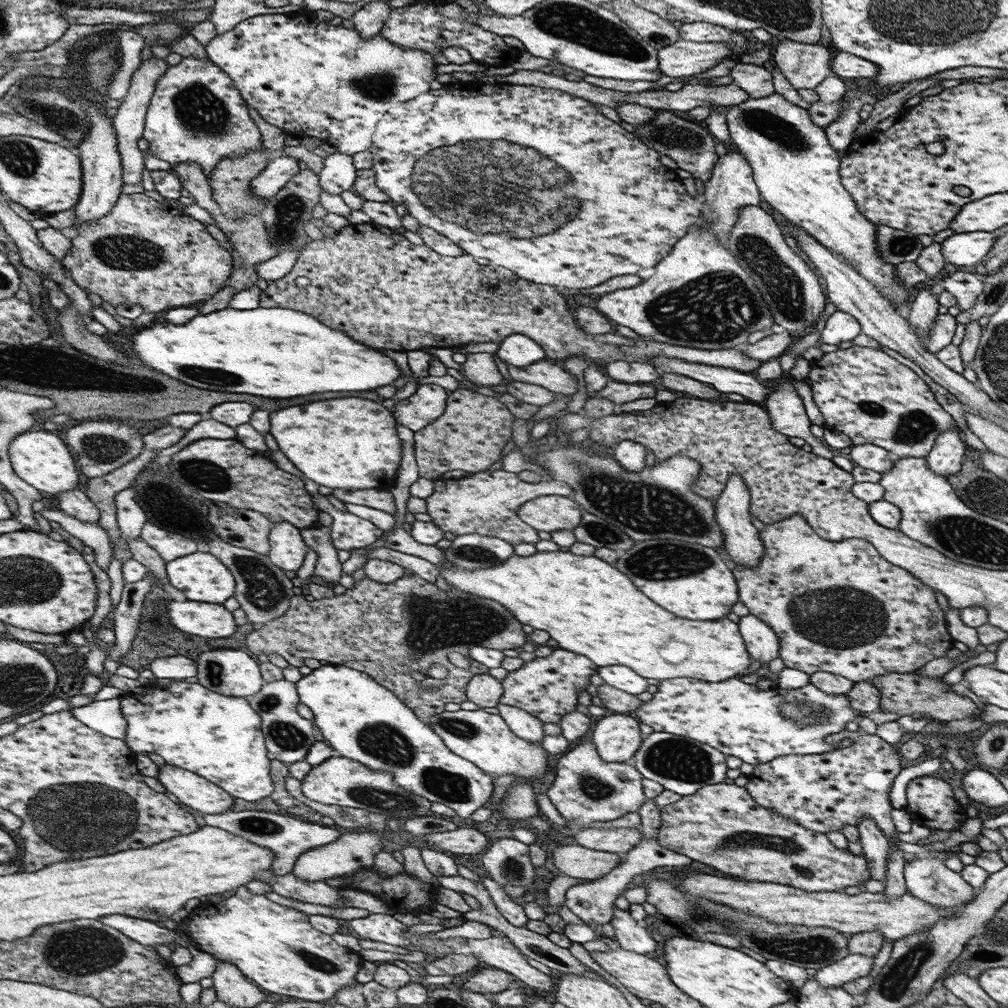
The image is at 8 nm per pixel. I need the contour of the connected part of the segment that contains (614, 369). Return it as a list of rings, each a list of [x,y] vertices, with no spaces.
[[[642,361],[636,363],[610,362],[605,370],[609,379],[626,384],[647,384],[659,380],[662,376],[654,365]]]

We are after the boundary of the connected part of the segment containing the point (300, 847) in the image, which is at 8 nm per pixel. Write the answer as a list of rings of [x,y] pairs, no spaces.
[[[228,810],[222,814],[204,814],[204,824],[206,826],[214,826],[222,828],[230,834],[242,836],[248,842],[268,848],[270,852],[274,852],[274,863],[271,864],[272,875],[282,876],[283,874],[291,873],[296,860],[308,850],[329,844],[334,840],[340,838],[341,833],[334,830],[333,827],[322,825],[320,822],[311,823],[304,822],[300,818],[293,817],[292,815],[283,812],[273,813],[268,811],[244,810],[234,811]]]

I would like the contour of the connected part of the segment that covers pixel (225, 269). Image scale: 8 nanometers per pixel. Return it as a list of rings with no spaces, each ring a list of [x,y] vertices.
[[[144,193],[122,194],[119,196],[118,202],[115,207],[102,218],[95,221],[88,221],[81,225],[76,225],[78,234],[72,239],[73,246],[68,251],[68,254],[61,260],[63,266],[65,266],[72,275],[72,279],[77,285],[80,285],[86,292],[94,292],[101,296],[103,301],[108,301],[114,308],[122,302],[130,301],[134,304],[140,304],[143,308],[143,312],[160,312],[165,308],[175,308],[178,306],[198,306],[204,301],[211,299],[212,296],[218,294],[220,290],[227,284],[227,280],[231,276],[232,272],[232,258],[230,254],[218,246],[218,242],[212,238],[212,234],[208,234],[204,223],[198,222],[198,220],[186,215],[178,210],[176,207],[172,207],[169,204],[158,202]]]

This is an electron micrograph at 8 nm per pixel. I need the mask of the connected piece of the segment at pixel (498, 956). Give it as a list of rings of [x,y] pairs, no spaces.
[[[491,936],[487,939],[453,938],[432,941],[437,941],[438,944],[443,944],[444,946],[448,944],[451,948],[454,948],[454,953],[458,955],[474,955],[482,965],[499,968],[500,970],[509,972],[517,977],[518,980],[524,982],[524,984],[536,988],[540,994],[547,994],[551,997],[556,987],[554,982],[552,982],[552,977],[532,967],[524,956],[522,956],[520,950],[509,939],[501,938],[501,936]]]

